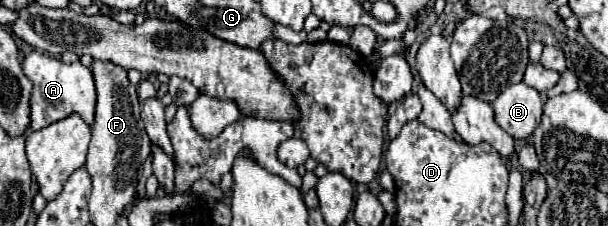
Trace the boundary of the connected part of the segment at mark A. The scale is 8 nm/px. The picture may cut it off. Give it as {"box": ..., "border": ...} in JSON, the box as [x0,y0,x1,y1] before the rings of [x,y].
{"box":[21,51,95,131],"border":[[[31,51],[23,57],[21,61],[25,75],[33,81],[33,91],[31,91],[31,123],[29,129],[37,131],[43,129],[45,125],[51,125],[71,113],[79,113],[83,117],[83,121],[87,121],[89,125],[93,123],[95,117],[95,81],[93,81],[93,73],[89,67],[77,63],[63,63],[57,57],[51,57],[47,53],[41,51]]]}

